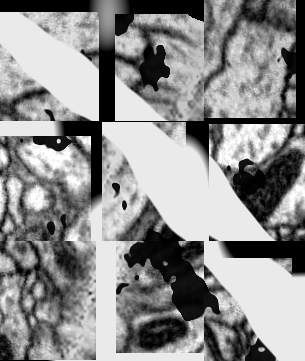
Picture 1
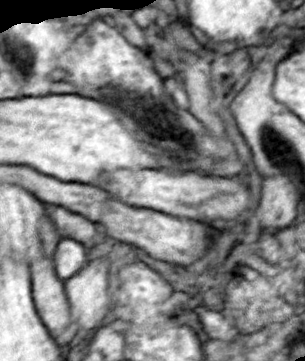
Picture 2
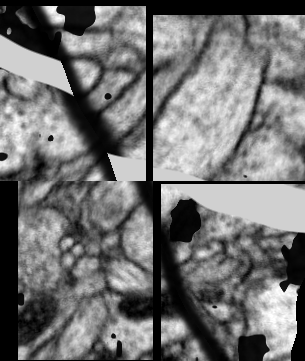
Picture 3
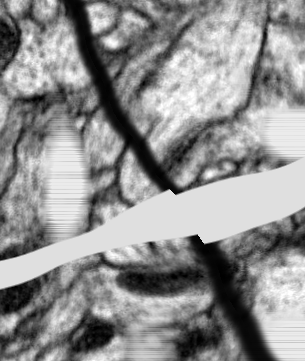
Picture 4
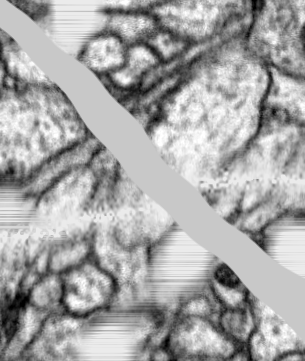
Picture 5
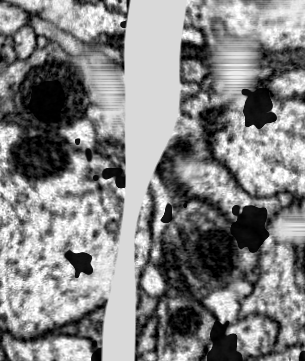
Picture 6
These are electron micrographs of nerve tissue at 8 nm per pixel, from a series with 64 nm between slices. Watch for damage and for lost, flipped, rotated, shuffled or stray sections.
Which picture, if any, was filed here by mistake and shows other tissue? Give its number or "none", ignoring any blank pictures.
6

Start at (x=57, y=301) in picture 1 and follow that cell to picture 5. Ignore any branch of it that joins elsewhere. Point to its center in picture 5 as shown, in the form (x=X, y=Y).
(x=46, y=294)

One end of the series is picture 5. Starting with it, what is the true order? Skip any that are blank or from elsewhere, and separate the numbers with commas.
5, 4, 3, 2, 1

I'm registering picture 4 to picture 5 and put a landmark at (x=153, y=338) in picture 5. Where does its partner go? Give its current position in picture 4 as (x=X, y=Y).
(x=198, y=304)

